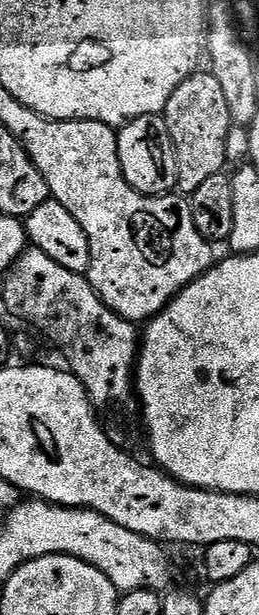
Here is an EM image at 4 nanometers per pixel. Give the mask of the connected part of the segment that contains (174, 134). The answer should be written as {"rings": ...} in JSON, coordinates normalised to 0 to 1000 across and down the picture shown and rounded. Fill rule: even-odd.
{"rings":[[[757,115],[730,128],[714,128],[699,141],[653,154],[653,167],[622,189],[645,202],[660,242],[676,249],[668,294],[691,299],[695,315],[734,317],[761,311],[761,304],[776,304],[776,298],[792,298],[792,291],[865,280],[880,267],[869,226],[884,226],[896,200],[884,167],[869,167],[853,135],[838,135],[815,117]]]}

